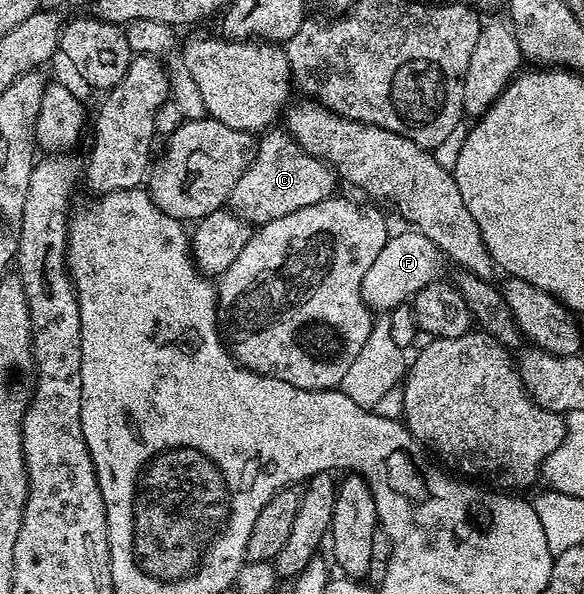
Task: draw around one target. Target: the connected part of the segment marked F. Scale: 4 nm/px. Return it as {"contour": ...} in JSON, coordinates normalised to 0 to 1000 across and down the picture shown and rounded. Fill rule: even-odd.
{"contour":[[[699,387],[687,394],[675,392],[668,396],[663,409],[649,424],[642,439],[637,441],[635,449],[623,463],[622,475],[618,476],[618,493],[622,495],[623,508],[642,525],[668,525],[680,513],[695,510],[705,503],[707,497],[717,490],[724,481],[743,476],[753,465],[757,429],[745,416],[745,411],[728,399],[716,387]]]}

